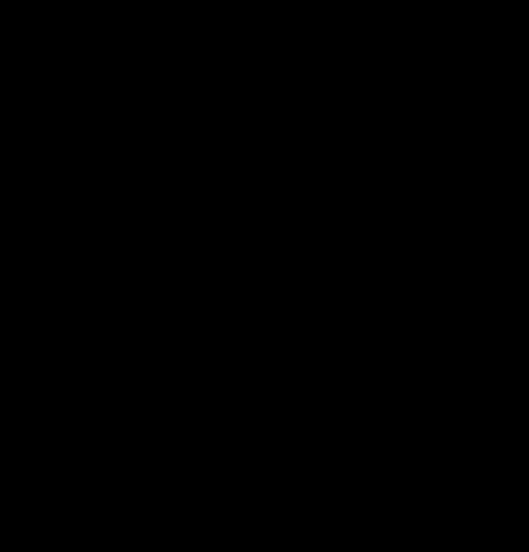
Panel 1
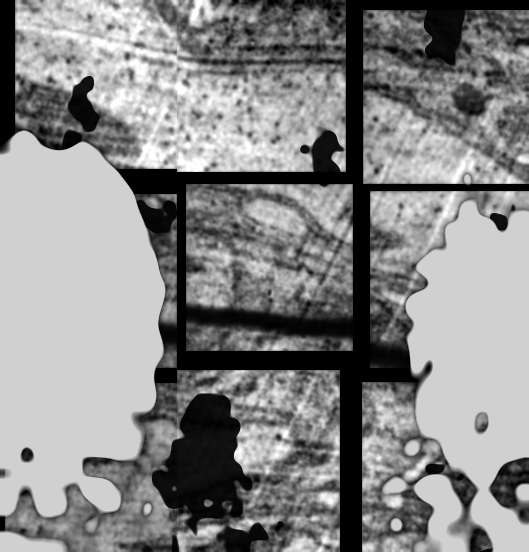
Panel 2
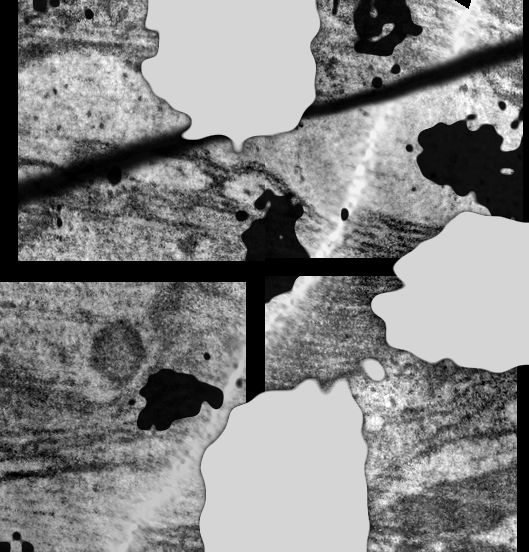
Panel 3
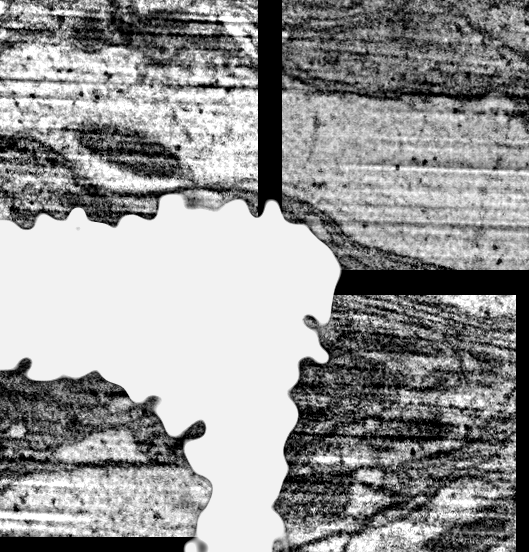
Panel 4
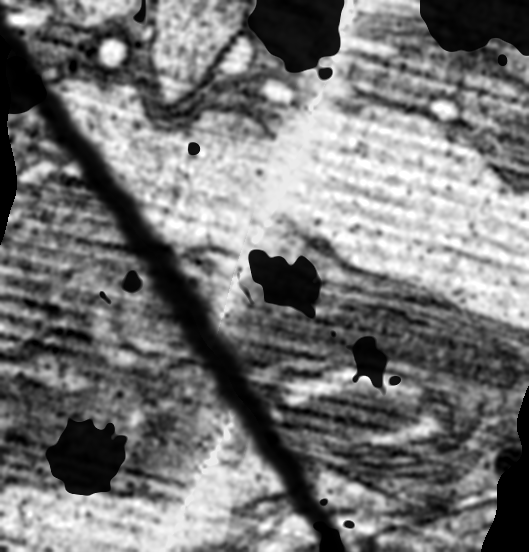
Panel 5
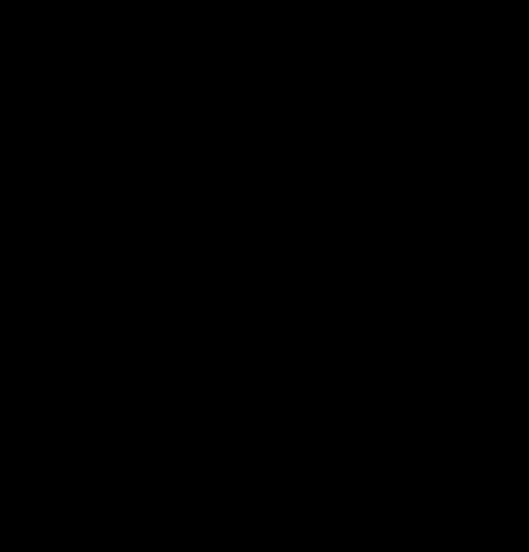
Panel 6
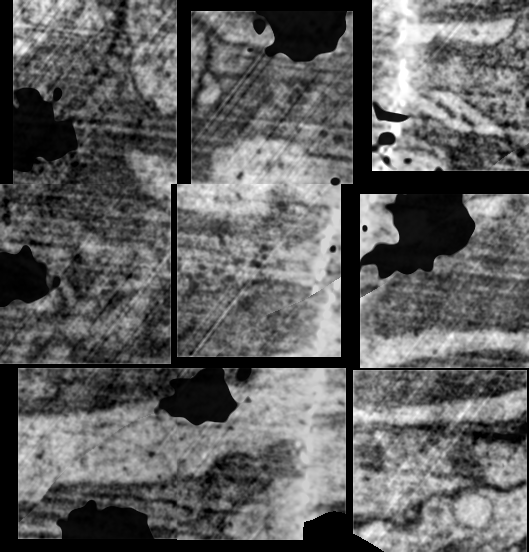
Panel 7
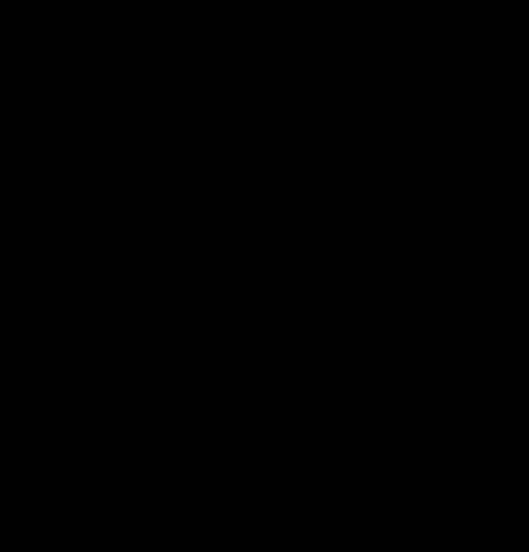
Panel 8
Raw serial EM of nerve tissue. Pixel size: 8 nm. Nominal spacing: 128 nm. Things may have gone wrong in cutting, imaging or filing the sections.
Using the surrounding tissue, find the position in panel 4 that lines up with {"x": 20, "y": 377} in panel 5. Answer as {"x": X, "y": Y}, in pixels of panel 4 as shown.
{"x": 12, "y": 393}

